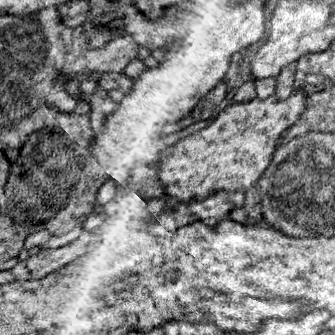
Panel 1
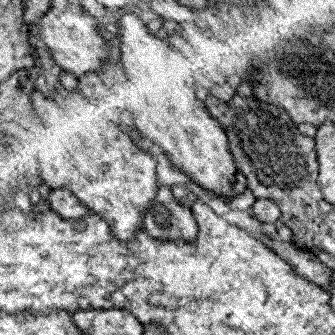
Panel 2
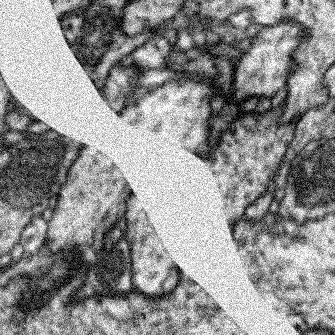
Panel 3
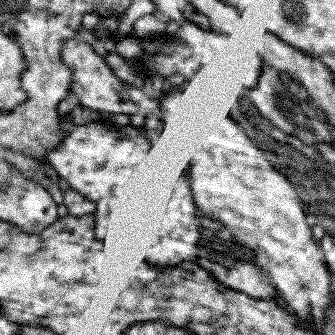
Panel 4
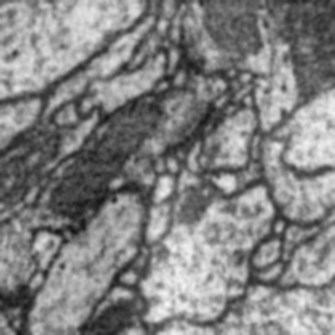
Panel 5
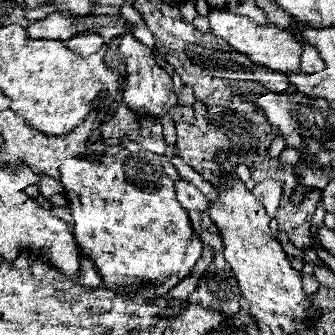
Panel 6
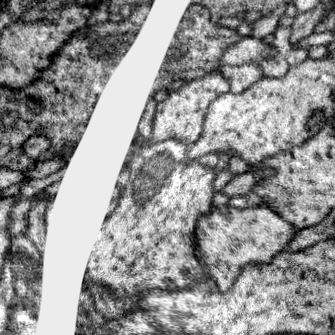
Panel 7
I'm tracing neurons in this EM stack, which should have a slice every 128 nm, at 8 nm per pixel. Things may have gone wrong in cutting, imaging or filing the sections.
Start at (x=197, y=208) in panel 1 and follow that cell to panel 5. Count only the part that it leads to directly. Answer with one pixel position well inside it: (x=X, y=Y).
(x=269, y=254)

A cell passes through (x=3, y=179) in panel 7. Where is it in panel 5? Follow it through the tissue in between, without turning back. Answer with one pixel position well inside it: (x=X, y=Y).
(x=45, y=247)

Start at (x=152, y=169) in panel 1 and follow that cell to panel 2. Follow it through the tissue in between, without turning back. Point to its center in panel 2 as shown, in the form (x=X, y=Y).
(x=164, y=221)

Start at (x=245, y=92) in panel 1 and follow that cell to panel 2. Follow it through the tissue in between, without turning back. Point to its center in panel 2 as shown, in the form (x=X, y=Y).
(x=91, y=88)

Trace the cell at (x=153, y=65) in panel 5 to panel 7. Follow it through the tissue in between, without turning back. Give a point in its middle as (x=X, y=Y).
(x=24, y=48)

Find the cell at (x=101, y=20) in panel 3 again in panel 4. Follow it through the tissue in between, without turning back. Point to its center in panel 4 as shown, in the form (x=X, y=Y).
(x=270, y=98)

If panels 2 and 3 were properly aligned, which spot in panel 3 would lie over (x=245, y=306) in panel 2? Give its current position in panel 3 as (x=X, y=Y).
(x=36, y=331)

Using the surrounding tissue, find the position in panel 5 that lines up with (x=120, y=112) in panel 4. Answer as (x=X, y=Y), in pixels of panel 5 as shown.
(x=221, y=165)

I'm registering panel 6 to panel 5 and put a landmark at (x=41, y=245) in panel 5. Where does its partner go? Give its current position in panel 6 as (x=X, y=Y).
(x=271, y=200)

